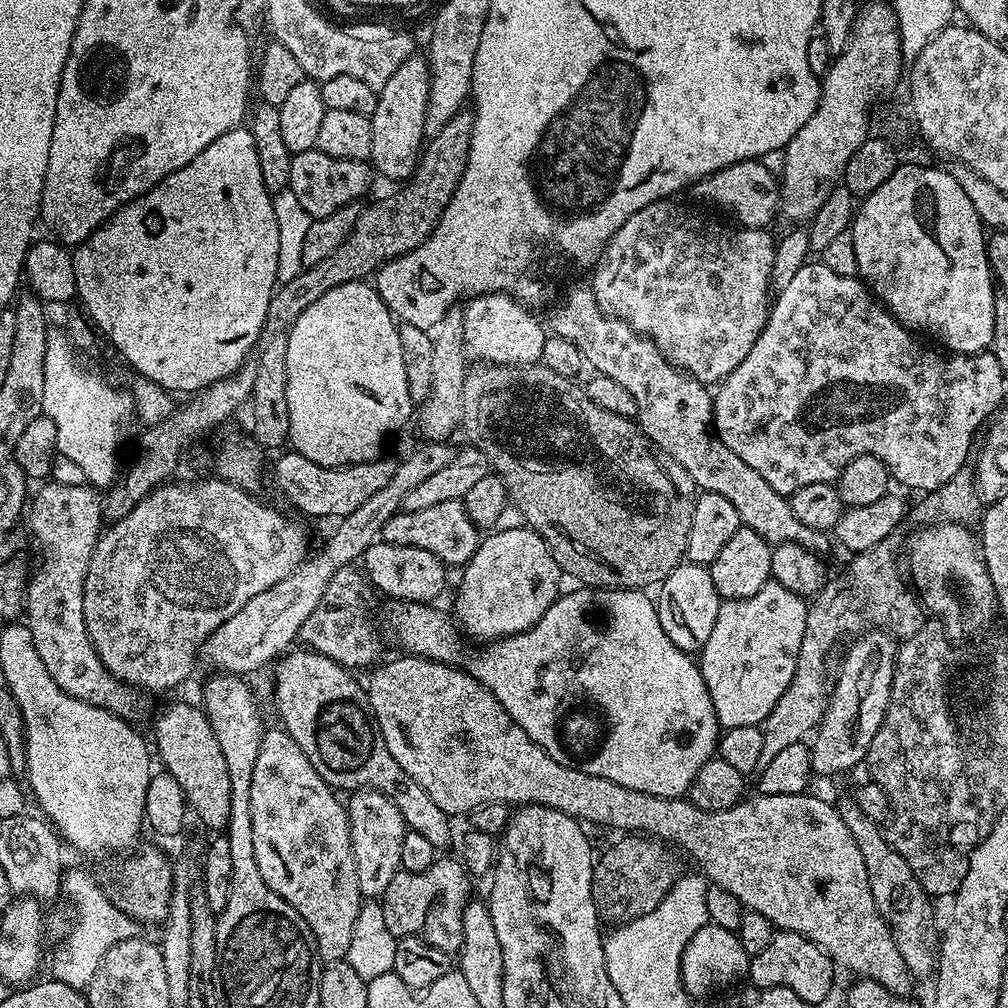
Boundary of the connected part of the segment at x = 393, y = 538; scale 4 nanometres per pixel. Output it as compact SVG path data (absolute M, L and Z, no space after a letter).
M463 500L438 502L426 510L396 511L390 518L390 522L386 522L382 533L384 542L392 543L394 546L428 550L445 566L467 564L468 559L476 553L476 547L480 545L481 539L481 533L474 526L474 522L470 522L470 514L466 514Z

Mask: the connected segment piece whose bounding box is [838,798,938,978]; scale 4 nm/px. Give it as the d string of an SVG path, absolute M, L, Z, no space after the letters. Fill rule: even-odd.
M855 799L842 801L838 804L838 811L842 822L846 822L846 830L854 834L858 850L862 850L866 878L870 878L870 894L874 894L878 914L882 914L888 923L894 946L898 946L898 954L902 954L902 962L906 962L913 977L931 977L938 964L938 924L936 928L936 920L932 917L933 901L928 891L914 878L910 866L906 866L906 858L890 846L885 829L877 821L866 818Z

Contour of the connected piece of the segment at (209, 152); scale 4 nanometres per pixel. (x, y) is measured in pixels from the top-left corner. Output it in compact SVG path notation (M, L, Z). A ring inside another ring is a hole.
M241 126L239 128L231 128L226 134L222 134L222 138L214 138L214 142L210 142L210 146L206 146L206 150L202 150L202 154L198 154L198 158L194 158L186 166L182 166L182 170L174 170L174 174L170 174L166 178L162 178L162 182L158 182L146 194L142 194L138 198L134 198L130 203L124 204L116 213L106 221L100 224L98 230L94 230L88 235L86 240L81 244L75 245L74 251L71 253L74 266L74 279L77 283L76 296L79 303L84 305L85 310L90 314L90 318L96 323L101 332L104 333L107 343L112 344L118 351L124 355L124 360L139 374L143 379L152 380L159 388L167 388L173 394L191 394L200 388L210 386L214 382L218 382L222 378L226 378L230 374L234 374L234 370L238 370L249 359L250 353L257 347L257 341L260 333L264 331L268 324L268 307L270 306L270 298L274 289L277 287L278 281L278 218L274 218L274 206L272 205L273 193L266 190L266 186L262 182L262 170L258 167L258 150L254 150L254 134L251 127Z

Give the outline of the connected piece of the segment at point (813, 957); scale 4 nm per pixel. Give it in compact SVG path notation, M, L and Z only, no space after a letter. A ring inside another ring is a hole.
M777 931L762 954L751 957L747 975L757 988L788 987L813 1006L819 1006L832 992L834 961L823 948L797 932Z

